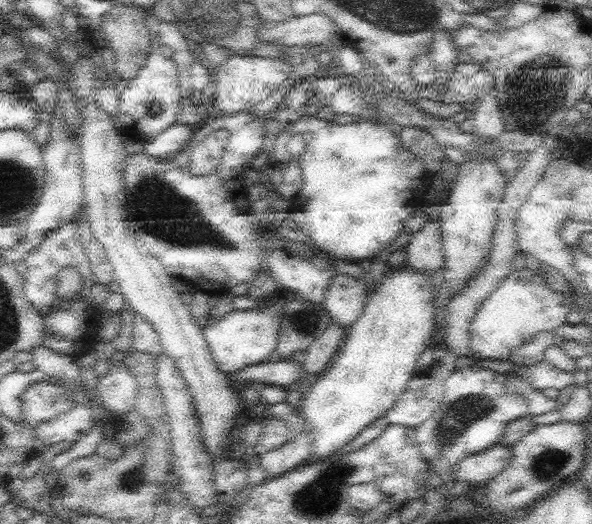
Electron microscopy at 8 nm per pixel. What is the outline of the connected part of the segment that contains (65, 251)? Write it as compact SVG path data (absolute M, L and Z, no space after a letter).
M70 223L70 225L64 225L64 227L58 227L56 231L52 231L46 239L44 239L44 243L42 243L42 247L38 247L36 251L34 251L34 255L30 255L24 263L26 263L26 267L28 267L28 273L24 275L24 291L26 291L26 297L28 297L28 301L38 309L38 311L42 311L42 309L46 309L46 307L52 307L54 305L54 301L58 299L56 297L56 281L58 281L58 275L60 275L60 271L66 267L66 265L70 265L70 267L76 267L80 273L82 273L82 283L84 283L84 287L82 287L82 291L80 291L80 295L76 295L74 297L74 301L70 303L70 307L66 309L66 311L62 311L62 309L54 309L50 315L44 315L44 323L46 323L46 331L44 331L44 347L52 347L54 351L64 351L64 353L76 353L80 347L76 347L82 339L84 339L84 335L86 335L86 323L90 321L90 319L94 319L94 313L92 313L92 307L94 307L94 303L92 303L92 299L90 299L90 285L94 285L96 281L94 281L94 273L92 273L92 267L90 267L90 263L88 263L88 259L86 259L86 253L84 253L84 249L82 249L82 245L80 245L80 233L78 233L78 223Z

